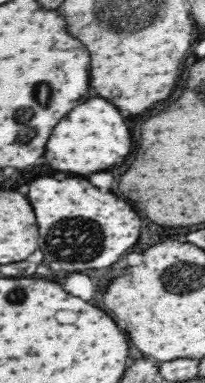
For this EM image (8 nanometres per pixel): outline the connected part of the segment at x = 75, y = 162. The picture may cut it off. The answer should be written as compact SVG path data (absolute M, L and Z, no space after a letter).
M92 97L80 107L72 109L54 129L48 141L46 159L48 165L62 173L90 175L112 167L118 157L130 151L130 127L126 125L120 111L102 97Z

